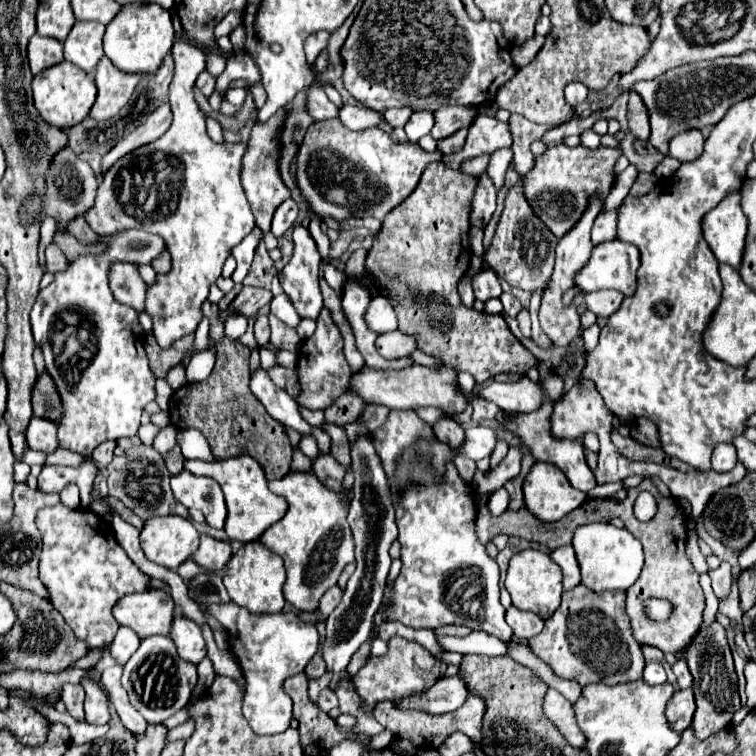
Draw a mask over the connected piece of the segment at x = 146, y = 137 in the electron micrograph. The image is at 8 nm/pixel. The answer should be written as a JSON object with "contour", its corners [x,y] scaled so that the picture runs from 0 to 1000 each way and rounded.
{"contour":[[[214,138],[206,148],[201,148],[196,153],[196,159],[185,169],[180,169],[180,175],[175,175],[164,185],[159,185],[159,190],[153,190],[153,196],[148,196],[148,201],[143,201],[143,206],[135,209],[135,230],[143,228],[143,222],[148,222],[148,217],[153,217],[153,212],[167,206],[169,201],[175,201],[190,190],[198,190],[201,185],[214,180],[225,169],[225,164],[228,164],[225,140]]]}

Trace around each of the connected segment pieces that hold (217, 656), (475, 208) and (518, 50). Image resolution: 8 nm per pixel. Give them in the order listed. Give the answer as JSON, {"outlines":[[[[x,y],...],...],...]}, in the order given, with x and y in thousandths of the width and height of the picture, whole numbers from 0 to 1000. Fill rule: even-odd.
{"outlines":[[[[267,825],[267,839],[270,839],[270,847],[272,847],[272,854],[275,854],[275,870],[280,873],[283,878],[283,886],[286,889],[294,889],[296,894],[304,894],[307,899],[312,899],[312,905],[317,905],[323,910],[323,892],[317,889],[317,878],[312,878],[312,870],[307,868],[307,862],[294,862],[288,860],[283,844],[280,844],[280,833],[275,825]]],[[[638,230],[632,235],[632,246],[622,275],[622,296],[640,304],[653,278],[656,278],[656,246],[651,243],[651,238],[646,238],[646,230]]],[[[706,48],[704,53],[696,53],[693,58],[683,61],[683,63],[677,66],[680,82],[683,82],[685,87],[696,87],[696,85],[701,85],[701,82],[709,77],[712,66],[717,63],[717,58],[720,58],[720,48]]]]}

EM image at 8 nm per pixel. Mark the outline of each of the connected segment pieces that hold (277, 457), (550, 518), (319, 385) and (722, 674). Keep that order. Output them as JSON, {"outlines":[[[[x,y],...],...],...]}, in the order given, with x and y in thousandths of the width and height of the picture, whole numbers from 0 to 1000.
{"outlines":[[[[286,439],[280,442],[280,447],[286,452],[283,489],[272,503],[243,508],[238,516],[230,519],[225,529],[228,561],[235,566],[265,569],[272,577],[286,608],[328,601],[341,608],[354,635],[378,630],[386,611],[386,587],[376,563],[354,550],[354,545],[349,545],[349,537],[339,529],[339,524],[333,524],[328,513],[331,463],[315,450],[296,444],[296,439]]],[[[709,611],[693,635],[696,672],[717,690],[735,690],[765,672],[775,653],[759,648],[746,624],[725,611]]],[[[429,407],[421,418],[421,434],[413,447],[402,450],[394,463],[394,492],[397,492],[397,508],[399,521],[392,526],[394,534],[410,540],[410,542],[429,542],[439,537],[450,521],[460,516],[466,487],[455,474],[452,466],[452,442],[447,431],[439,426],[434,407]]],[[[944,820],[942,825],[929,825],[926,836],[921,836],[921,841],[915,844],[915,852],[910,852],[905,862],[894,862],[894,870],[910,878],[913,892],[918,897],[915,910],[918,910],[918,923],[921,923],[921,942],[915,950],[915,966],[926,979],[931,979],[947,971],[952,963],[960,963],[968,955],[971,942],[979,937],[976,897],[971,889],[960,831],[950,820]]]]}

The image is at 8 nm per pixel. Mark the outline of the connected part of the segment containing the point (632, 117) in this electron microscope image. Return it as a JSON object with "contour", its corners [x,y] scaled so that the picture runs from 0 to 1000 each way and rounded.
{"contour":[[[836,122],[833,132],[831,132],[831,172],[839,183],[844,183],[849,188],[854,188],[860,180],[857,146],[852,143],[852,138],[841,122]]]}

